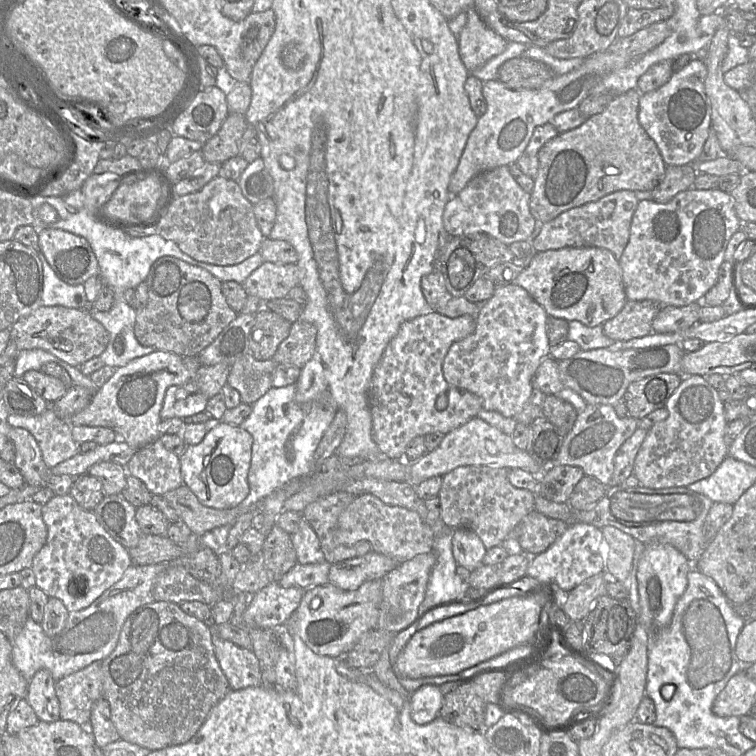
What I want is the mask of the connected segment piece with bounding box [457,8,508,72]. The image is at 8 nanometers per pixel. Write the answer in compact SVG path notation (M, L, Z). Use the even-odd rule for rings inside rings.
M475 8L466 12L467 23L458 36L459 54L469 72L503 53L508 41L488 27Z

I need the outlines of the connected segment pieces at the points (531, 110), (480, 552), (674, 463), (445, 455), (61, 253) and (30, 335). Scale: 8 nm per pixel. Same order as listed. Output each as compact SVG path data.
M608 51L598 52L587 57L577 69L562 76L554 77L538 89L511 90L499 80L483 82L482 92L487 109L482 116L478 117L477 124L467 139L458 166L451 176L448 186L450 195L458 194L473 177L482 172L516 163L537 126L550 122L558 113L577 108L586 97L591 95L591 90L595 86L600 84L612 72L626 67L633 60L628 55L619 55Z
M452 529L452 553L457 565L472 571L482 565L487 551L480 538L472 531Z
M697 374L683 376L665 407L669 413L668 417L655 423L648 430L634 461L633 473L639 480L639 486L652 489L688 486L710 476L728 455L724 403L718 396L718 390L712 387L704 376Z
M476 417L443 436L440 445L411 465L409 481L413 487L435 476L444 476L460 466L481 465L495 468L522 469L540 475L539 466L530 454L515 446L511 435L505 434Z
M46 228L38 233L38 244L62 281L83 285L90 277L99 275L98 261L85 238L61 229Z
M42 306L21 317L10 329L11 338L18 350L42 349L73 367L80 367L88 360L99 357L109 344L109 333L93 319L87 309L62 306Z

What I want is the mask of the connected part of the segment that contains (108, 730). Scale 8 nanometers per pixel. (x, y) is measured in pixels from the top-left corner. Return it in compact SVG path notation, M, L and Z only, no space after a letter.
M104 697L94 703L87 726L93 734L95 744L101 749L120 739L111 719L109 702Z

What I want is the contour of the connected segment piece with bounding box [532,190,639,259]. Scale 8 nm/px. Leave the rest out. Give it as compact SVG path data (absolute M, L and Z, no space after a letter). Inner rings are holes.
M619 190L597 201L566 210L542 224L539 234L533 239L532 248L542 252L565 247L598 247L611 251L620 259L629 241L630 226L638 203L634 191Z

